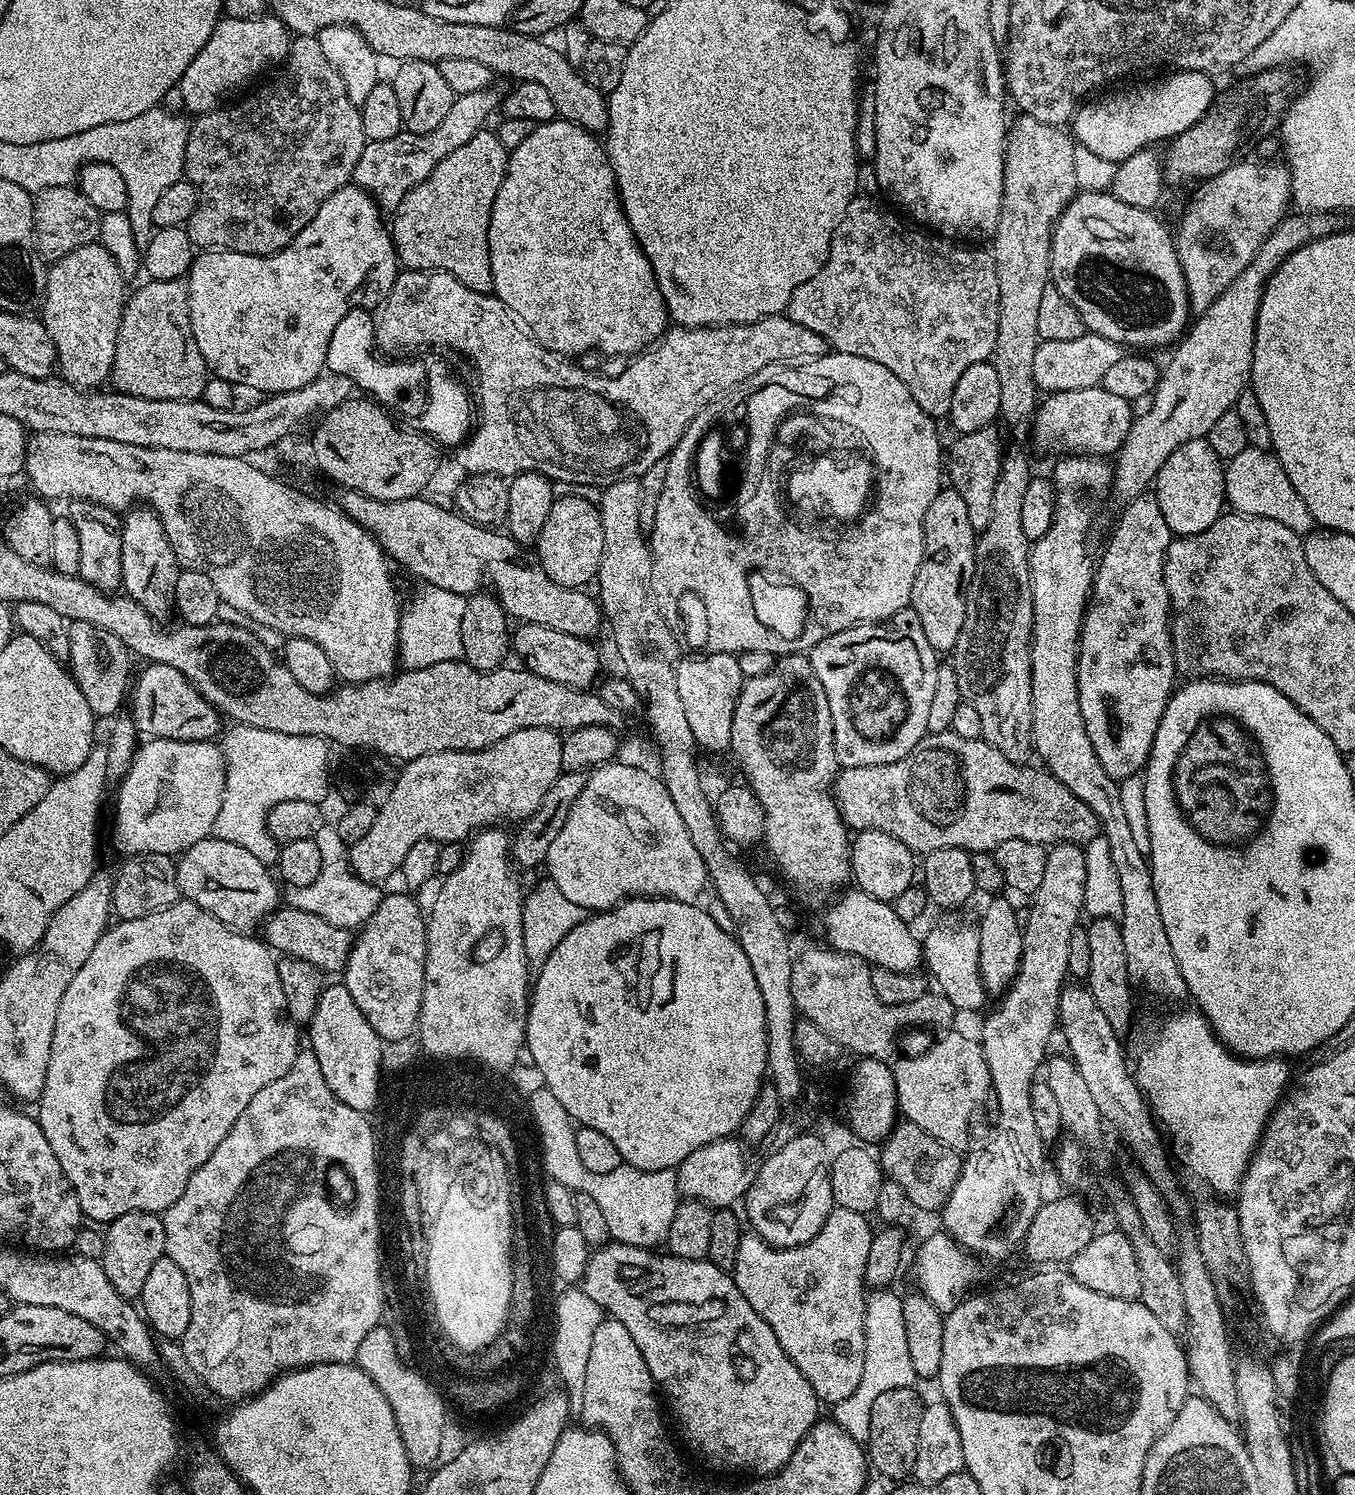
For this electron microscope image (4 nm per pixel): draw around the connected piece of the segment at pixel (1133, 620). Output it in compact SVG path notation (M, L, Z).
M1151 491L1141 492L1121 508L1124 509L1116 520L1108 549L1094 568L1090 603L1084 613L1080 651L1076 657L1078 702L1086 734L1090 734L1090 746L1094 746L1094 754L1098 754L1106 774L1117 782L1137 775L1147 765L1162 714L1178 680L1172 649L1170 601L1164 581L1164 559L1174 537L1170 526L1166 526L1166 518L1162 518L1162 506L1158 506Z

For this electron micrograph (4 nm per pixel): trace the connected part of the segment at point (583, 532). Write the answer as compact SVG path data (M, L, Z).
M555 497L535 542L534 552L554 582L578 589L588 586L584 584L591 585L602 562L602 518L599 507L586 502L586 498Z

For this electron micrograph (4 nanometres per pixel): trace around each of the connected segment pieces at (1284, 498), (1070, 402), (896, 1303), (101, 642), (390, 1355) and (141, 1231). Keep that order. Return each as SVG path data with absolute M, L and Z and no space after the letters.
M1248 447L1234 459L1227 461L1224 470L1224 494L1227 503L1235 511L1245 512L1258 518L1274 518L1274 522L1282 522L1282 526L1290 526L1290 530L1307 534L1313 531L1314 521L1306 502L1298 498L1298 490L1286 478L1286 470L1282 470L1282 462L1267 448Z
M1099 386L1086 390L1066 390L1045 395L1039 401L1034 417L1035 435L1044 436L1048 448L1064 447L1068 454L1111 457L1120 451L1130 434L1133 422L1132 405L1118 394Z
M876 1290L867 1297L864 1305L864 1333L866 1350L862 1366L862 1382L854 1389L850 1398L834 1405L836 1424L850 1434L850 1438L861 1442L867 1441L870 1434L870 1406L874 1406L885 1390L910 1388L917 1383L914 1366L910 1366L910 1354L906 1347L906 1329L902 1323L902 1296L896 1290Z
M73 620L67 625L67 629L70 652L66 664L78 690L82 690L82 698L86 698L93 716L115 717L123 709L120 708L123 704L125 707L126 697L130 692L130 677L133 675L132 668L128 665L130 653L127 646L114 638L110 630L102 630L102 626L90 626L90 622Z
M370 1330L370 1334L362 1338L362 1346L358 1346L354 1363L371 1378L374 1386L378 1386L378 1390L382 1390L386 1402L390 1404L390 1410L394 1412L394 1422L398 1426L398 1434L402 1434L402 1446L406 1446L408 1461L412 1463L413 1469L417 1464L432 1460L440 1439L440 1400L419 1376L404 1370L399 1361L396 1361L388 1333Z
M127 1212L107 1225L104 1232L104 1253L99 1262L118 1294L131 1301L139 1297L154 1262L158 1262L158 1258L164 1255L165 1242L163 1219L154 1212Z

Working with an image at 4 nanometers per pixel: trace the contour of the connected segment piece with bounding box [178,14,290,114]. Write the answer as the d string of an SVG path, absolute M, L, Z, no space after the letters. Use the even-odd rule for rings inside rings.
M261 14L254 18L221 18L214 26L214 34L206 38L206 46L202 46L198 54L194 54L194 62L190 62L190 66L186 66L182 74L178 87L182 92L184 108L192 111L192 114L213 112L229 99L227 96L231 92L238 91L243 84L248 84L255 76L262 75L271 64L279 65L288 55L289 43L288 28L277 16Z

